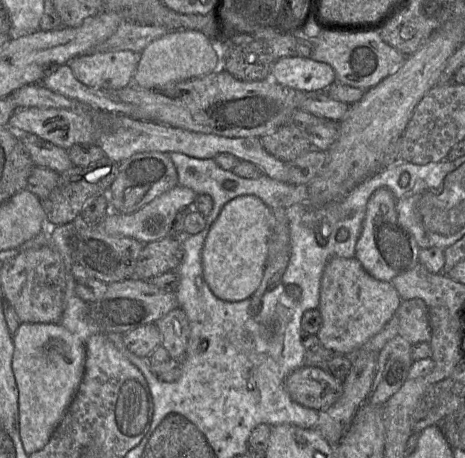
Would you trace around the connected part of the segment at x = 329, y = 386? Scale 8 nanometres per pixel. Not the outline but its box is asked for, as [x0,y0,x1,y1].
[284,365,343,411]

